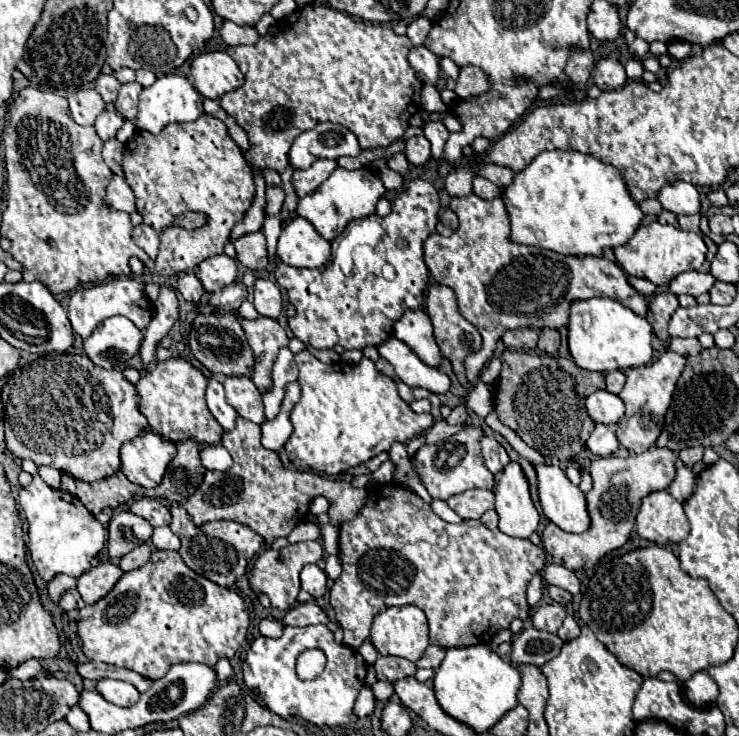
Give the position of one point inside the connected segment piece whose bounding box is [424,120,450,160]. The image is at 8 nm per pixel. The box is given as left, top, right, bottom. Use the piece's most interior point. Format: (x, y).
(437, 135)

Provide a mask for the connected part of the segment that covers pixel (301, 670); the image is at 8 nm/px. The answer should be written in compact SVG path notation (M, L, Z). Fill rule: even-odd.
M306 650L298 657L296 673L301 680L310 680L323 672L325 663L326 658L321 650Z

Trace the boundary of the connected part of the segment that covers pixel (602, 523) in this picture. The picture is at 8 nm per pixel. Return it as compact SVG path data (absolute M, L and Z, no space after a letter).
M650 446L646 452L628 458L616 458L616 456L596 458L590 466L594 488L586 494L586 500L590 504L592 528L582 534L568 534L564 530L556 530L554 524L548 524L542 532L544 550L550 556L562 558L562 564L570 570L592 568L602 556L626 544L634 528L634 518L640 508L640 500L650 492L666 490L670 486L676 472L674 462L676 454L670 452L670 448L658 448L658 446Z

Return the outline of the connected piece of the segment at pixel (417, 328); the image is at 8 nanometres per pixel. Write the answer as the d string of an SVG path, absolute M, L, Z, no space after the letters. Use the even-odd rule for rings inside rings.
M406 310L394 324L394 336L402 340L424 364L440 366L442 354L432 336L432 324L424 310Z

